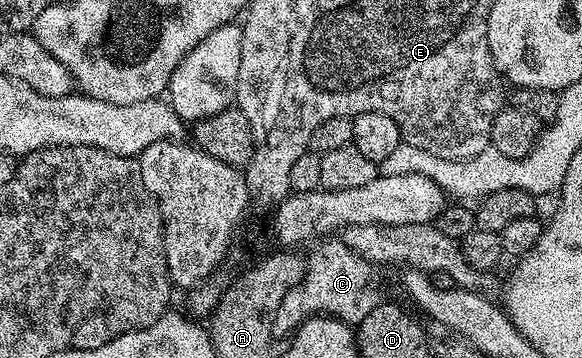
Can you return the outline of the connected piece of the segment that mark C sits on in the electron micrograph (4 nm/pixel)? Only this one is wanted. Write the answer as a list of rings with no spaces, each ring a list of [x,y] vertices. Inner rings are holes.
[[[325,238],[305,260],[305,276],[301,279],[299,295],[306,313],[334,316],[350,326],[356,326],[383,302],[378,269],[364,260],[339,238]]]

